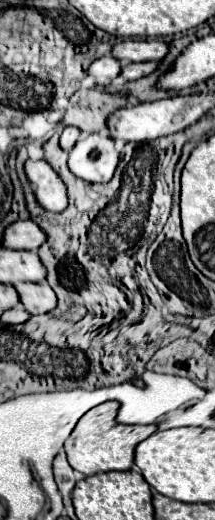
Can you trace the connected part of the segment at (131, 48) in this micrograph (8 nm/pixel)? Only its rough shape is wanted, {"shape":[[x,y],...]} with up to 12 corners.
{"shape":[[165,41],[117,43],[111,55],[121,63],[161,61]]}

